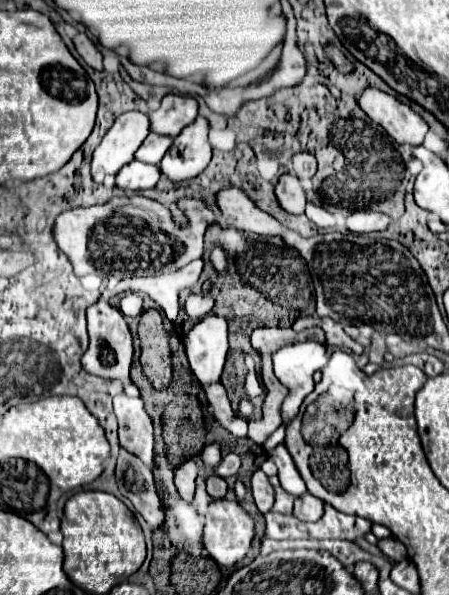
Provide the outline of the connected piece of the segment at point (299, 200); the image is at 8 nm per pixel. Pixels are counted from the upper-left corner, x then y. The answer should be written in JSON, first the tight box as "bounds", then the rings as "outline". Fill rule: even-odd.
{"bounds":[275,175,305,215],"outline":[[[283,175],[275,187],[275,195],[287,213],[291,215],[305,213],[305,193],[295,175]]]}

